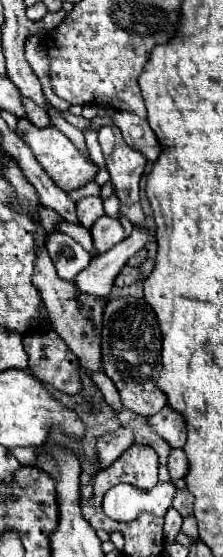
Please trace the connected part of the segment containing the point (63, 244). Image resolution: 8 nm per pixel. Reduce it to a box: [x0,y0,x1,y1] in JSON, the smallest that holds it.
[45,233,91,281]

